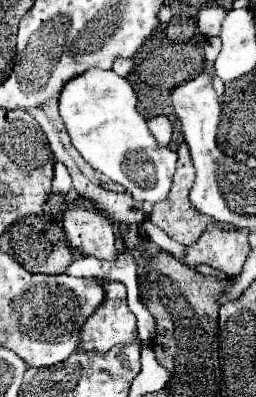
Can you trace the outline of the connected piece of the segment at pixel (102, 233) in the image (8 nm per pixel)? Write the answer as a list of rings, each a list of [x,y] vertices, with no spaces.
[[[71,201],[63,213],[63,229],[73,247],[97,259],[115,259],[115,233],[109,221],[91,207]]]

